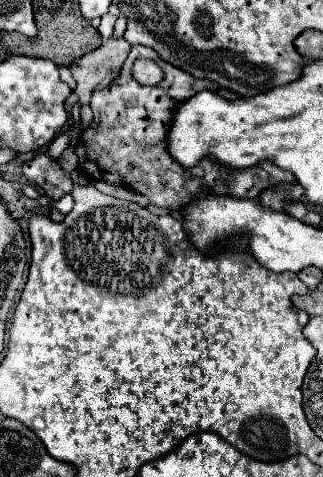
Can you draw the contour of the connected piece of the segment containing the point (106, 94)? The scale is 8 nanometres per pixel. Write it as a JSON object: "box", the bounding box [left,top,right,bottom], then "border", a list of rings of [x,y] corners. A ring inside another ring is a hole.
{"box":[75,46,297,210],"border":[[[133,46],[119,78],[109,84],[107,88],[97,88],[93,92],[93,120],[91,124],[81,132],[81,142],[75,148],[79,170],[91,176],[93,180],[103,180],[109,184],[125,186],[139,190],[143,196],[149,198],[151,204],[179,210],[183,204],[198,196],[203,186],[211,188],[215,194],[233,194],[235,198],[257,198],[263,190],[275,188],[281,182],[297,184],[295,176],[287,170],[277,168],[271,162],[261,162],[253,168],[227,168],[225,164],[219,164],[215,158],[205,156],[203,162],[199,162],[197,168],[183,170],[177,160],[171,158],[167,150],[167,134],[173,120],[173,110],[191,98],[193,94],[211,88],[209,80],[197,80],[189,76],[187,72],[167,64],[159,58],[159,54],[153,48],[147,46]],[[137,58],[151,58],[155,60],[163,72],[165,78],[157,86],[141,86],[131,76],[131,66]]]}

